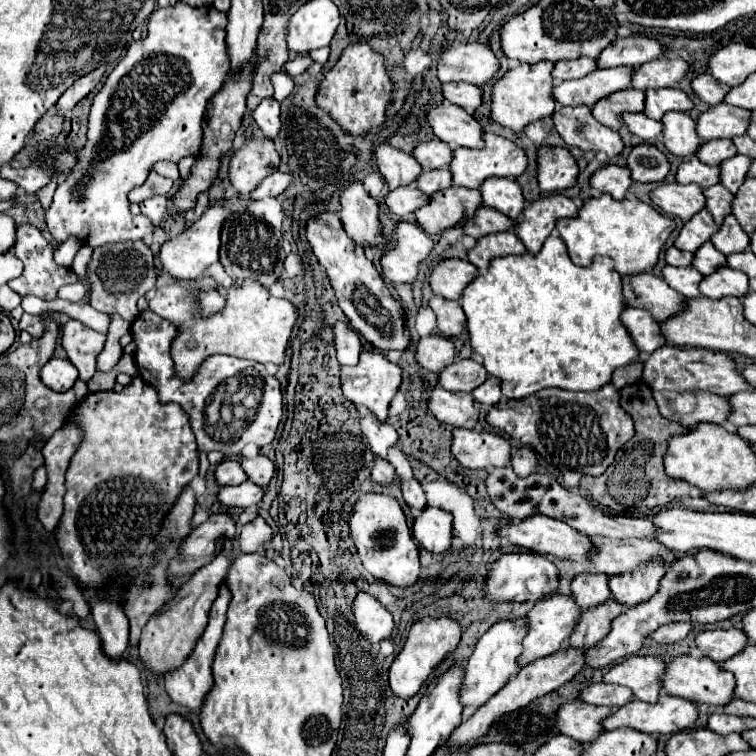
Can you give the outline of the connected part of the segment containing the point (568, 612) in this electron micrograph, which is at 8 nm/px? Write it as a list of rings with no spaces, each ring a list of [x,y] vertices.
[[[551,594],[543,600],[539,600],[533,610],[527,614],[527,620],[529,620],[529,632],[523,640],[523,654],[519,658],[519,664],[525,666],[537,658],[543,658],[543,656],[549,656],[557,650],[563,650],[569,646],[569,638],[575,630],[575,622],[579,620],[581,616],[581,610],[575,606],[575,598],[571,596],[565,596],[565,594]]]

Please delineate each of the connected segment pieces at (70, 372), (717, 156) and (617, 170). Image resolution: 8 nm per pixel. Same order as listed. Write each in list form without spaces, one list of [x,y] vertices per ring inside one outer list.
[[[51,358],[41,370],[41,380],[55,392],[65,392],[73,388],[77,376],[79,376],[77,368],[63,358]]]
[[[727,138],[715,140],[715,142],[703,142],[703,144],[699,146],[699,150],[695,152],[695,156],[697,156],[701,162],[709,164],[709,166],[717,166],[721,160],[731,158],[731,156],[735,156],[735,154],[737,154],[737,150],[735,150],[733,142],[727,140]]]
[[[607,164],[595,170],[589,178],[589,184],[595,194],[611,194],[615,200],[623,200],[627,188],[631,186],[629,168],[621,168],[617,164]]]

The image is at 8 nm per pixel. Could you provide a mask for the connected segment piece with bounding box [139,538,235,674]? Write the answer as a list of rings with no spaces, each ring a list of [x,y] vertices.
[[[227,538],[227,542],[223,542],[223,550],[217,554],[217,558],[213,562],[209,562],[207,566],[199,568],[195,574],[191,574],[179,586],[179,590],[175,592],[175,598],[171,598],[171,602],[167,602],[167,606],[163,606],[163,610],[159,610],[159,614],[153,614],[151,622],[147,622],[147,626],[143,628],[143,634],[139,640],[139,654],[153,672],[165,674],[165,672],[177,668],[191,654],[199,634],[203,634],[203,630],[207,626],[207,614],[209,614],[213,600],[217,598],[219,586],[227,578],[233,550],[235,550],[235,538]]]

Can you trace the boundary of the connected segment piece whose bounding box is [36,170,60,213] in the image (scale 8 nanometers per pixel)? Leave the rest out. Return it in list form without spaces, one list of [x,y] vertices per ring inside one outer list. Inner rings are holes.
[[[59,170],[55,172],[51,182],[47,184],[47,186],[43,187],[41,190],[37,191],[37,196],[39,196],[40,203],[42,204],[44,213],[49,209],[50,204],[52,202],[53,194],[57,188],[57,182],[59,177]]]

